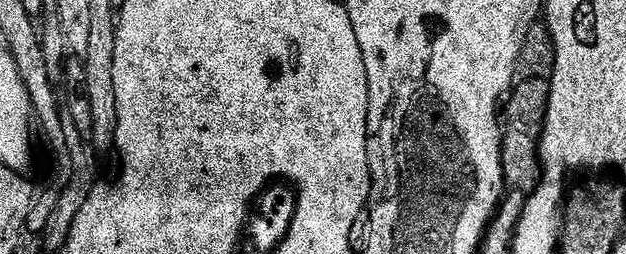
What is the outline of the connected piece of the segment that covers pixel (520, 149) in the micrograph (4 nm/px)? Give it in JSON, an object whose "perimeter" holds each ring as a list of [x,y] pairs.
{"perimeter":[[[531,76],[517,82],[502,109],[500,152],[502,153],[503,184],[512,189],[531,190],[539,180],[539,137],[544,126],[545,113],[548,110],[549,85],[547,76]]]}

